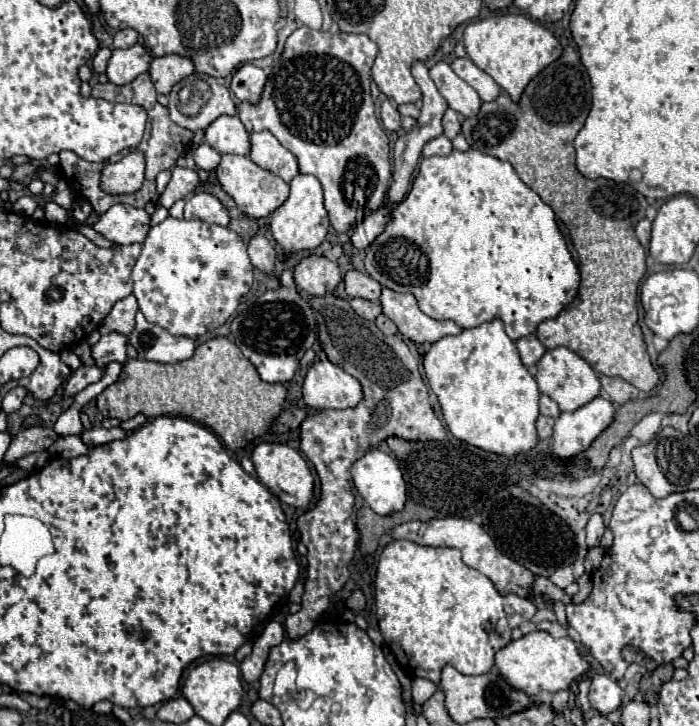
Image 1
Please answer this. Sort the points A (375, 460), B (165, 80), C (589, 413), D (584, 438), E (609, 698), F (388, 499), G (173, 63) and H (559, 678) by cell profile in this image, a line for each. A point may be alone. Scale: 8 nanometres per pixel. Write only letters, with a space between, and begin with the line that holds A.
A F
B G
C D
E
H

